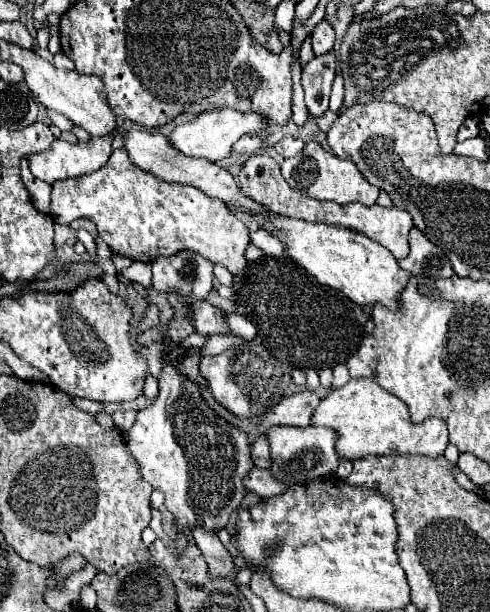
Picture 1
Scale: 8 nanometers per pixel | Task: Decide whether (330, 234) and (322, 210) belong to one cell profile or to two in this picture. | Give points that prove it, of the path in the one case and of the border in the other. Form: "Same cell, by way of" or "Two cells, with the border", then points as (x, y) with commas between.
Two cells, with the border (277, 216), (301, 219), (308, 223), (339, 225), (340, 227), (357, 231), (389, 249), (392, 255), (395, 255), (395, 258), (399, 260)

